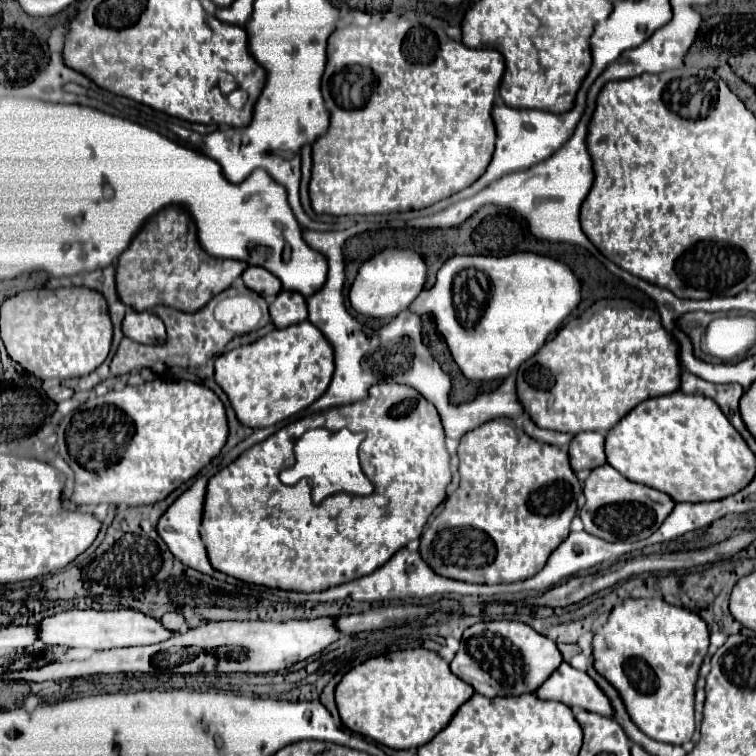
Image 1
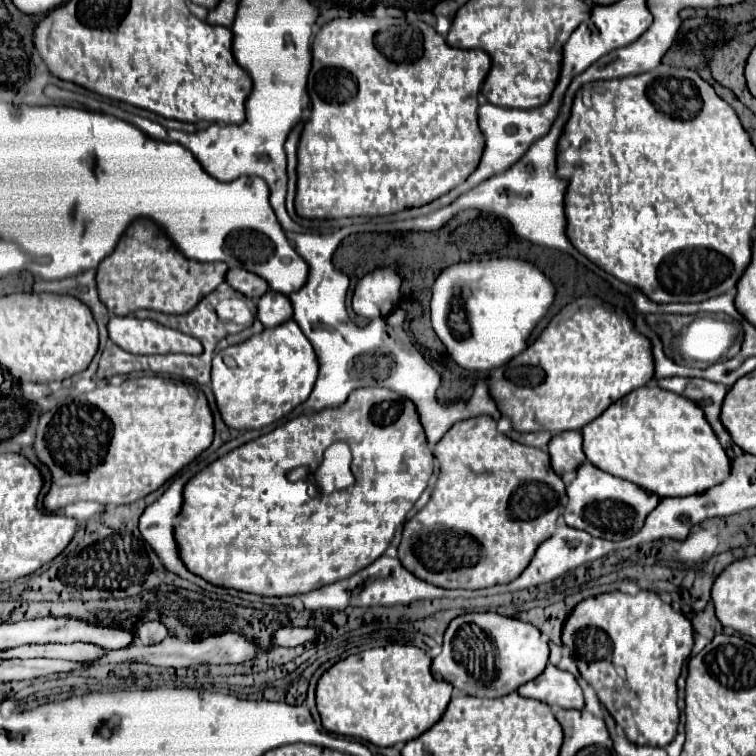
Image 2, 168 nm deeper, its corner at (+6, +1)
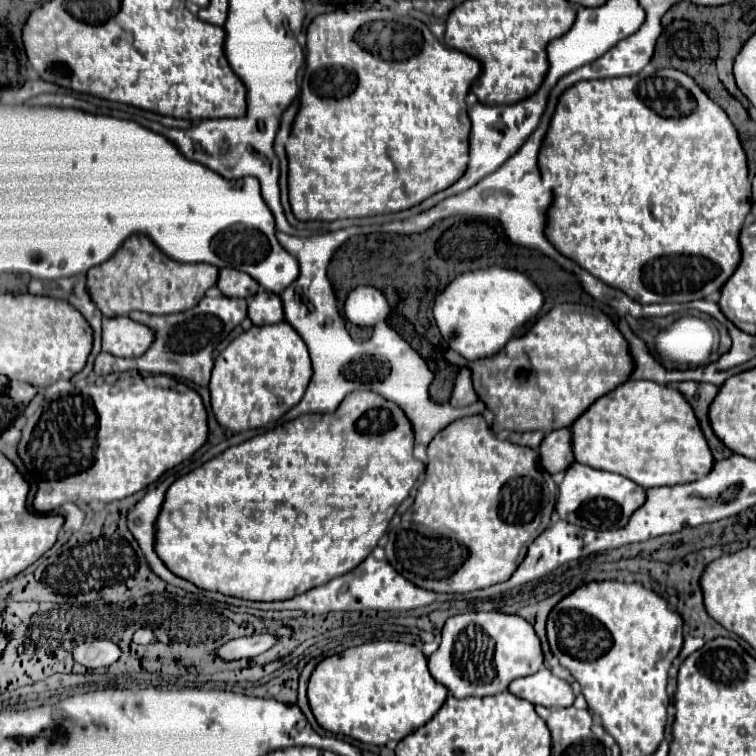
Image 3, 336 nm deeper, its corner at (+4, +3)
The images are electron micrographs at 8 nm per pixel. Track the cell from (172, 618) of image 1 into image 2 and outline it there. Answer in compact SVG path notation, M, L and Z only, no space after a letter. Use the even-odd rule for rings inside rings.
M147 621L137 629L137 637L143 645L157 645L167 637L167 629L159 621Z

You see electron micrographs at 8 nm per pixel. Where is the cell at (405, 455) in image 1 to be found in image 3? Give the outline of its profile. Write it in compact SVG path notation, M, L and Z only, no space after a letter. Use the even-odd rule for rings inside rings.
M353 391L333 413L301 415L293 421L287 421L271 431L265 431L265 433L253 437L251 441L229 447L219 457L203 463L201 467L193 469L191 473L187 473L183 477L179 477L169 487L163 509L157 517L157 541L155 541L157 555L175 575L195 583L201 589L219 591L223 595L251 599L251 601L281 601L281 599L301 595L313 587L319 587L335 577L341 577L341 575L353 571L357 565L361 565L371 555L371 551L377 547L379 539L387 533L391 517L397 513L399 505L409 497L415 481L425 471L425 465L419 459L415 459L413 447L415 447L413 427L407 419L405 411L401 411L401 407L397 407L397 403L377 395L373 391Z

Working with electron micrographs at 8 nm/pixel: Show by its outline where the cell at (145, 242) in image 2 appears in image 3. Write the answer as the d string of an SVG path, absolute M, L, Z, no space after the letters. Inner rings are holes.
M131 235L109 261L89 269L87 287L89 287L91 299L97 303L97 307L101 309L101 313L105 317L127 315L131 311L145 311L145 313L153 313L153 315L169 315L169 313L181 313L181 311L195 307L205 297L205 291L217 283L217 279L219 279L219 269L215 265L173 261L161 249L157 249L157 245L147 235Z

